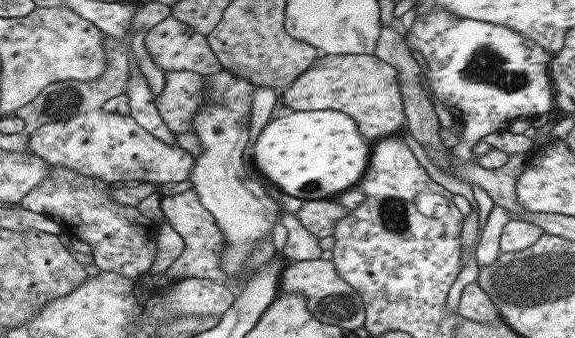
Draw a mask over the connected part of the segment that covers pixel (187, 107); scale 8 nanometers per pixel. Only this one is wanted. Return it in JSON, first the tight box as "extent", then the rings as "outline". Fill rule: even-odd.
{"extent":[153,71,204,133],"outline":[[[192,71],[164,72],[164,87],[153,102],[170,133],[193,133],[193,118],[204,107],[204,78]]]}

